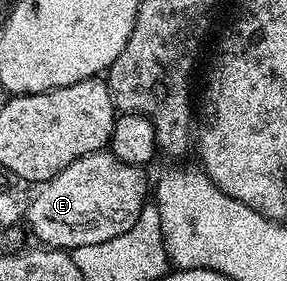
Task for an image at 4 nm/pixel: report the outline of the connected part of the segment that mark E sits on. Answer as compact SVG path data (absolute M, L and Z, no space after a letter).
M103 150L100 152L93 152L88 154L84 158L80 158L76 162L72 162L72 166L68 166L64 170L60 170L60 174L56 174L53 180L47 180L45 184L41 185L37 189L37 192L33 195L26 217L24 219L25 226L30 227L30 232L35 236L39 245L56 248L59 250L73 250L80 246L92 246L96 242L108 242L108 238L116 238L116 234L124 234L124 230L132 230L132 226L136 222L136 218L142 213L143 208L148 203L148 197L146 197L146 176L145 171L142 168L133 168L130 164L120 162L114 157L114 153L109 150Z

